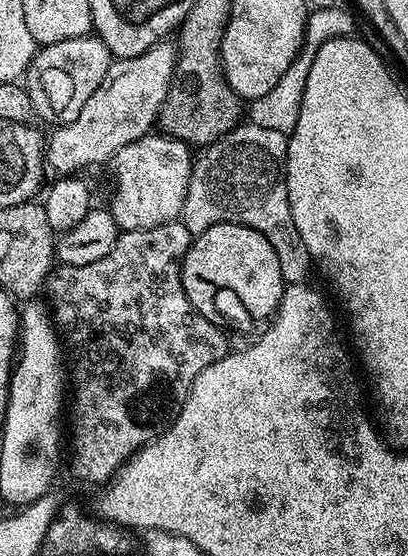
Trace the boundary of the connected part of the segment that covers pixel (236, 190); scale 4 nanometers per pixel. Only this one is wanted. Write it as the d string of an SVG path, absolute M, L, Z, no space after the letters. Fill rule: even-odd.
M247 121L241 122L230 133L226 133L216 143L210 143L207 147L199 152L198 158L192 164L192 176L190 177L190 185L186 189L186 201L184 202L184 213L182 221L186 225L186 229L194 237L201 235L206 229L210 229L214 225L222 225L223 223L237 223L238 225L246 225L250 229L254 229L258 233L262 233L262 237L266 237L266 241L270 241L270 245L274 245L274 253L278 253L278 265L282 269L282 277L285 284L303 283L309 277L308 270L313 270L314 264L310 253L306 249L306 244L302 242L302 237L298 237L298 225L294 225L294 217L290 213L290 201L288 200L288 136L282 133L274 133L274 129L262 129L262 125L254 125Z

